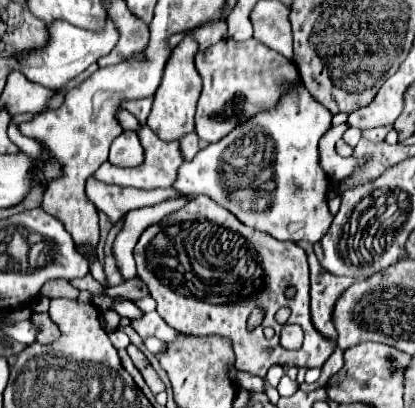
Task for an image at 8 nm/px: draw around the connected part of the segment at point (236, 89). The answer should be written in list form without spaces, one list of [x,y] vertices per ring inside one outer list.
[[[233,38],[219,40],[207,50],[199,50],[195,54],[195,68],[203,78],[203,92],[195,116],[195,132],[205,142],[221,140],[253,114],[269,110],[277,104],[283,88],[299,80],[299,72],[293,62],[255,38],[245,42],[237,42]]]

